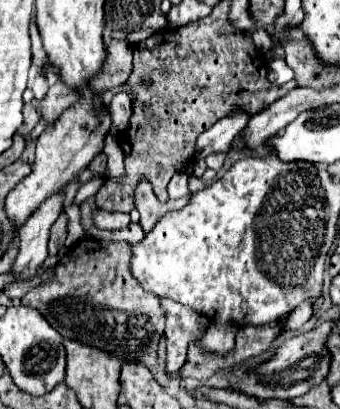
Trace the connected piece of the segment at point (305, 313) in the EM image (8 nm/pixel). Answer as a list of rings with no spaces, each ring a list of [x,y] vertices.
[[[303,302],[291,314],[289,314],[286,327],[291,330],[296,330],[305,324],[313,314],[313,304],[311,302]]]

